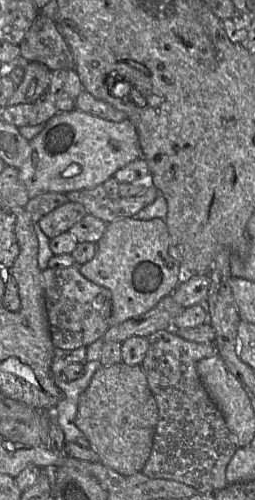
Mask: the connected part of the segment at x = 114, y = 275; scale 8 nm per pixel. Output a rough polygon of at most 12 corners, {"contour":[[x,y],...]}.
{"contour":[[165,220],[107,223],[77,265],[111,293],[109,325],[179,283]]}

